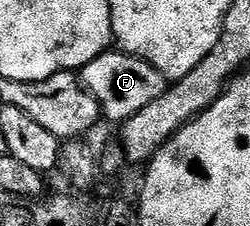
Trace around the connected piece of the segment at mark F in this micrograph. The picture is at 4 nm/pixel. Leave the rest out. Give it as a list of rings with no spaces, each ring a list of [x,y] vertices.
[[[109,49],[98,58],[87,60],[83,67],[82,82],[85,89],[100,106],[101,116],[115,125],[124,124],[127,119],[134,117],[134,113],[142,113],[150,101],[162,97],[162,93],[170,86],[169,80],[158,69],[154,69],[154,65],[133,55],[125,55],[119,49]]]

